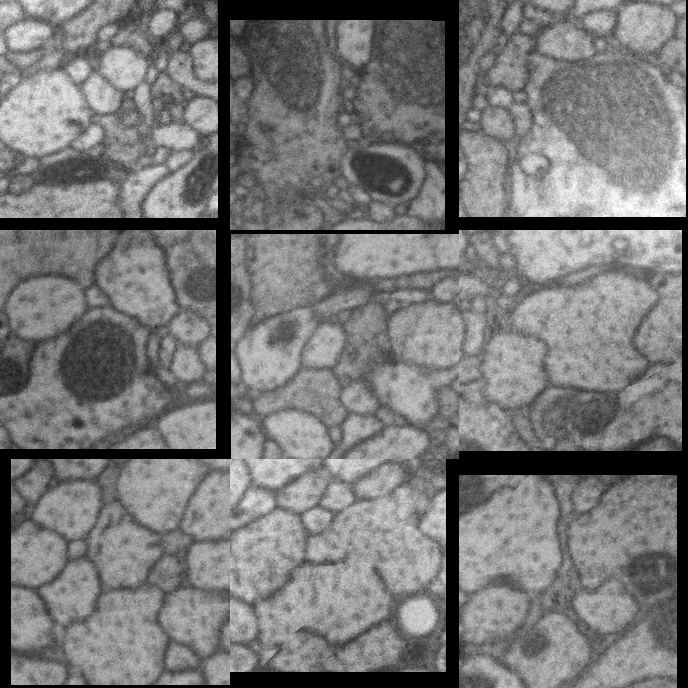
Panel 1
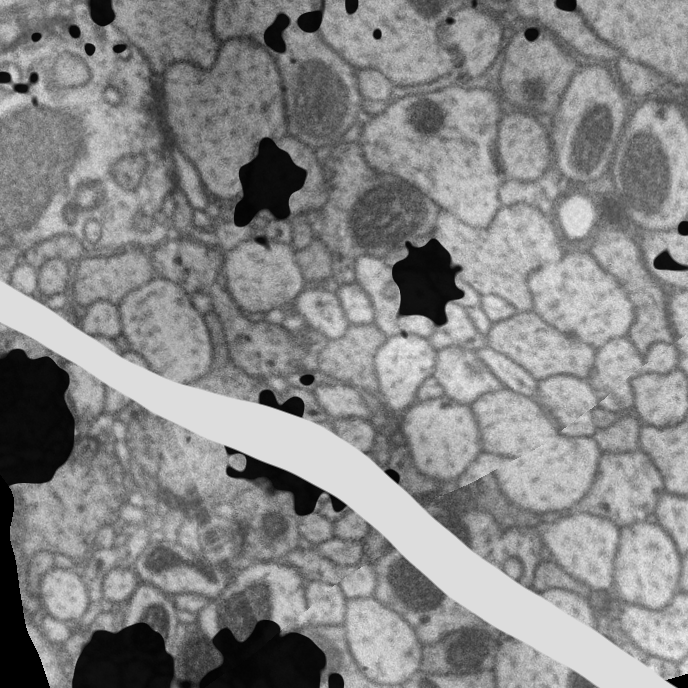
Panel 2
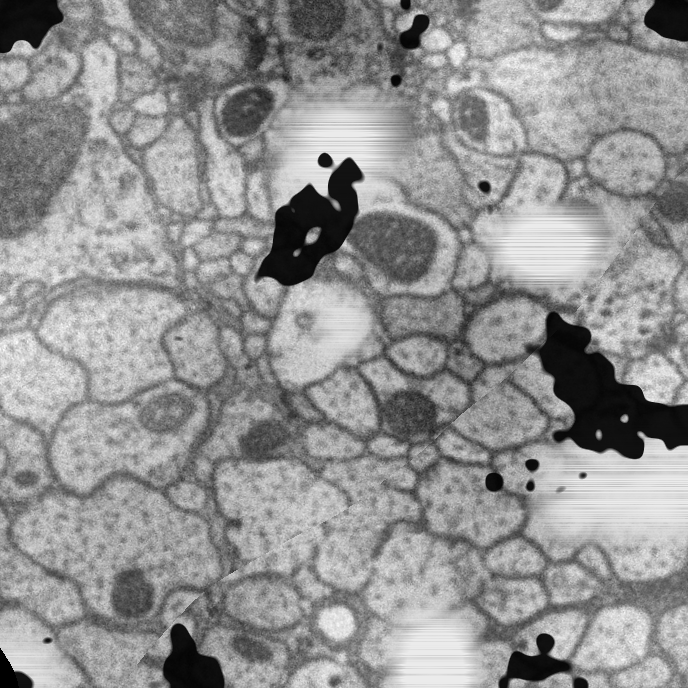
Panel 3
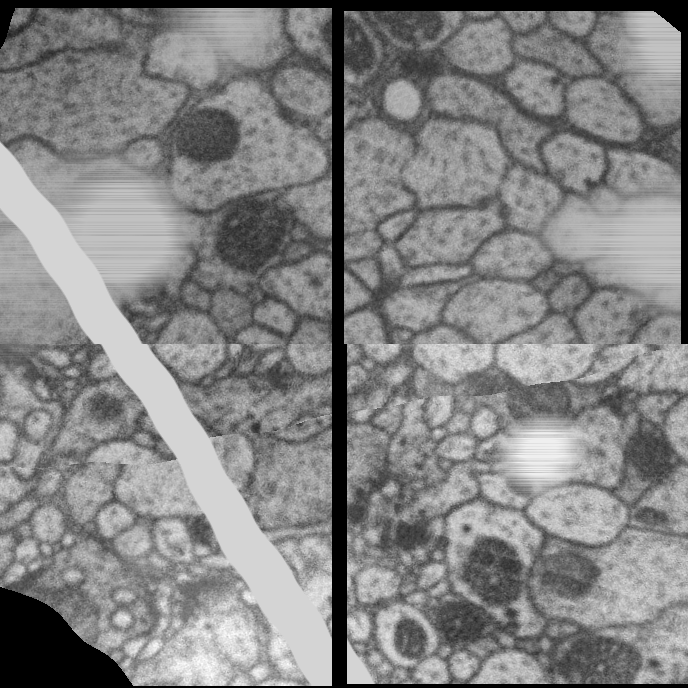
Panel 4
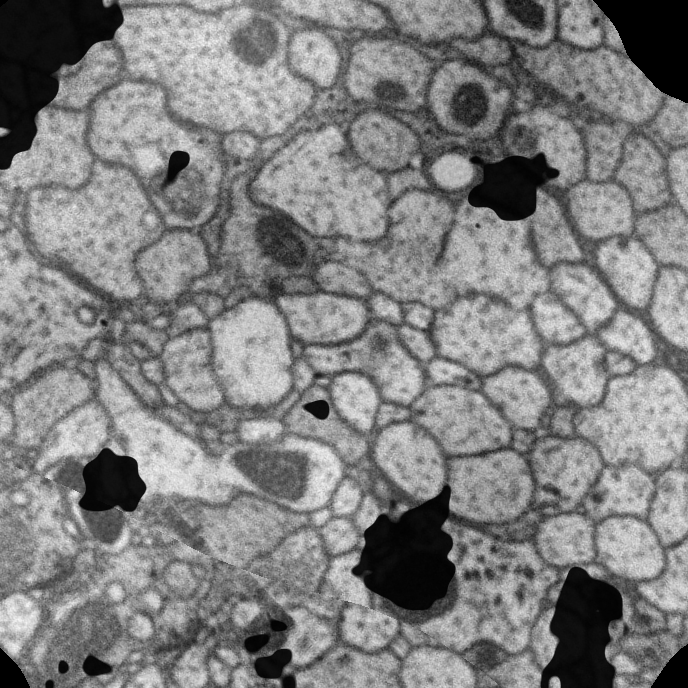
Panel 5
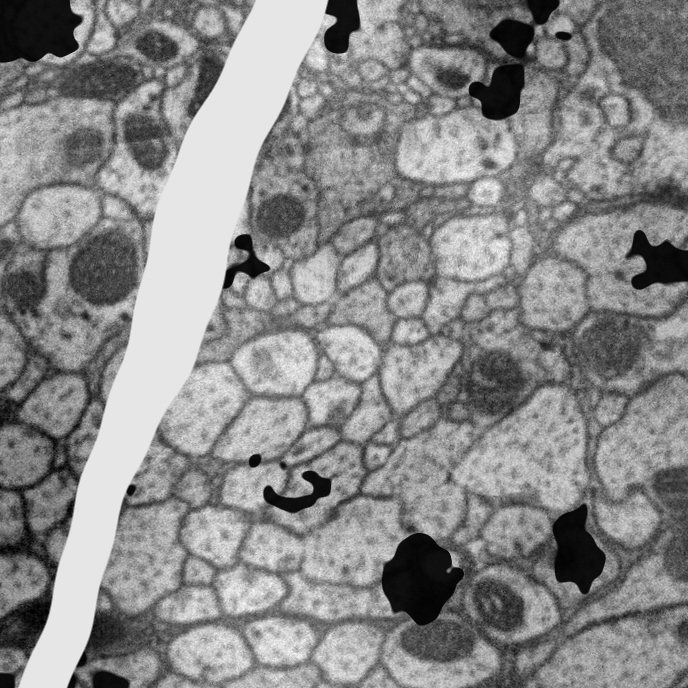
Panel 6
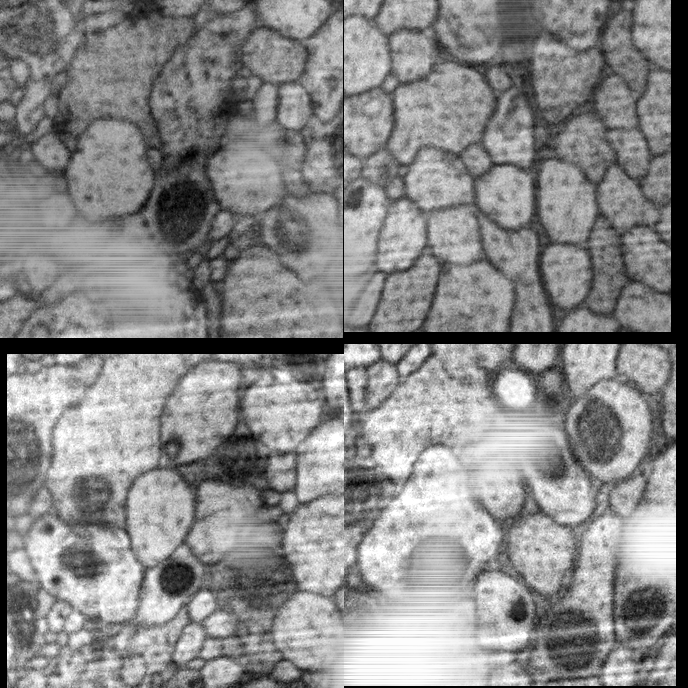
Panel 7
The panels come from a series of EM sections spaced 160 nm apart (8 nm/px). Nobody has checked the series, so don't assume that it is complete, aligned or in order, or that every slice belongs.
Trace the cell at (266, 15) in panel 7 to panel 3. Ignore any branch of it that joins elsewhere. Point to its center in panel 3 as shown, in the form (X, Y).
(419, 355)

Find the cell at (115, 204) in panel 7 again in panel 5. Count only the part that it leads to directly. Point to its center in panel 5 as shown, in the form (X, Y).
(300, 473)

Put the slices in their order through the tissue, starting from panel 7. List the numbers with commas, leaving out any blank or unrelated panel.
7, 4, 2, 6, 1, 5, 3

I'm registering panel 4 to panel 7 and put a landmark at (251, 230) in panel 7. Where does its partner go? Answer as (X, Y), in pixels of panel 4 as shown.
(140, 324)

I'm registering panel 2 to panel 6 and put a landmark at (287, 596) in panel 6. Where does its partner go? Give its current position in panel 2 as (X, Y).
(658, 332)

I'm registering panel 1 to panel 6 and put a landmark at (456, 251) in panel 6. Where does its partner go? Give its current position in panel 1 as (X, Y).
(425, 340)

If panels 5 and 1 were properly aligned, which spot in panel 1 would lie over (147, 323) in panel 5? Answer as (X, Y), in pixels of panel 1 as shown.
(481, 310)

